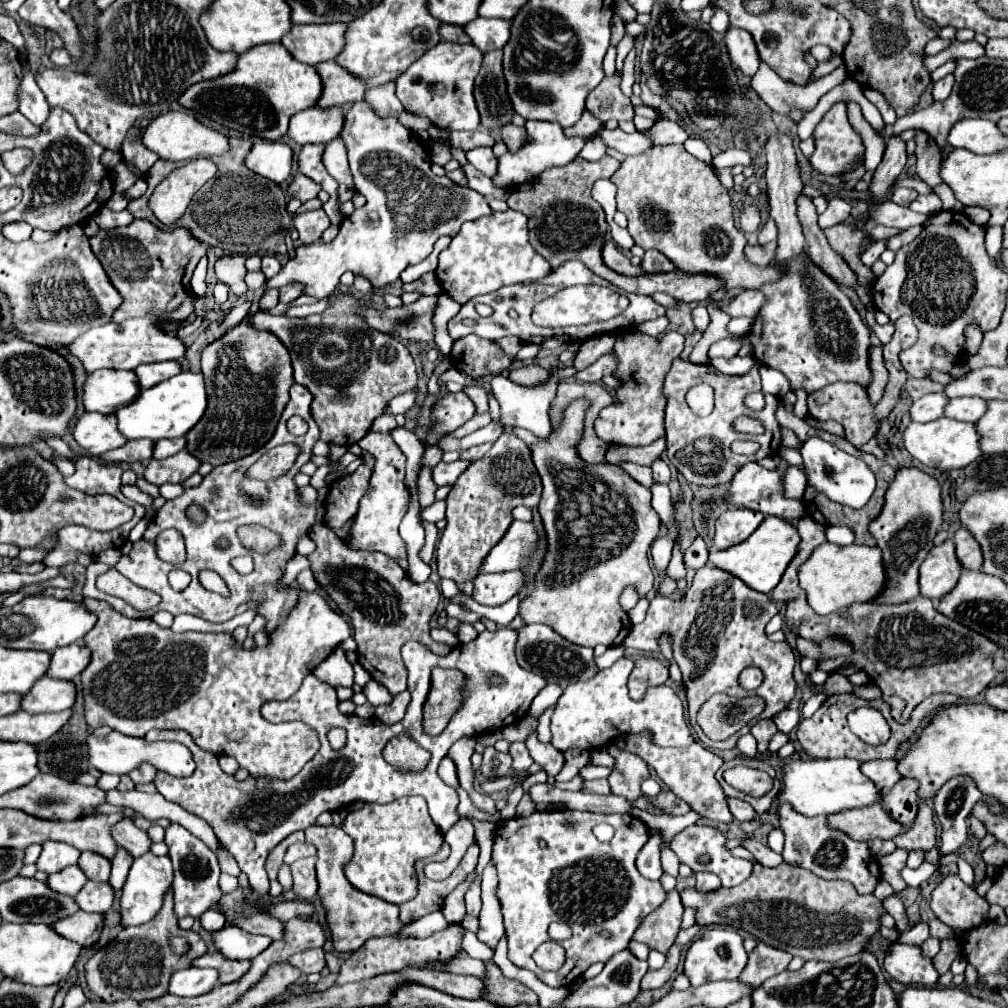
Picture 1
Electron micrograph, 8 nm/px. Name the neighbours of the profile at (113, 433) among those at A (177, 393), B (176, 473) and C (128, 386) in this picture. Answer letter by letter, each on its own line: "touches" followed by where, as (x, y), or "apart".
A: touches (118, 428)
B: apart
C: touches (100, 412)

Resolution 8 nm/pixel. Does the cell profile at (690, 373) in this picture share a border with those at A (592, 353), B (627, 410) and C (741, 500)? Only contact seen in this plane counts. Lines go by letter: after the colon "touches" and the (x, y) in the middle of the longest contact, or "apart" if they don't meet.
A: apart
B: touches (665, 397)
C: touches (741, 467)

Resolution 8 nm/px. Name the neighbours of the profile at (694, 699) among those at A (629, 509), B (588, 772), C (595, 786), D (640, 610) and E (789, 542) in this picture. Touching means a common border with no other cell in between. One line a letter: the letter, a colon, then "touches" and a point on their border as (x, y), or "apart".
A: touches (627, 635)
B: apart
C: apart
D: touches (645, 617)
E: touches (735, 576)

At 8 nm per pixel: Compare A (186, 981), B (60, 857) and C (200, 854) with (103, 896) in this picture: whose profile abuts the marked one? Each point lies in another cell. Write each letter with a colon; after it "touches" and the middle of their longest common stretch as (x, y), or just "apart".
A: apart
B: apart
C: apart

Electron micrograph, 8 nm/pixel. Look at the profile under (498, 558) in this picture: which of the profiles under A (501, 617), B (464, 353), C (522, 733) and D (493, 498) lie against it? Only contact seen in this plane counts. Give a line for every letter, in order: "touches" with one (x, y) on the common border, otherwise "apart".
A: apart
B: apart
C: apart
D: touches (494, 546)

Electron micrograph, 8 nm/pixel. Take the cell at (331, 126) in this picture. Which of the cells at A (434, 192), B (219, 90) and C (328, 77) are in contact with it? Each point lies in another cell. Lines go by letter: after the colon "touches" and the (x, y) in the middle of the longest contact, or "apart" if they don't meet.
A: touches (342, 126)
B: touches (297, 113)
C: touches (329, 107)

